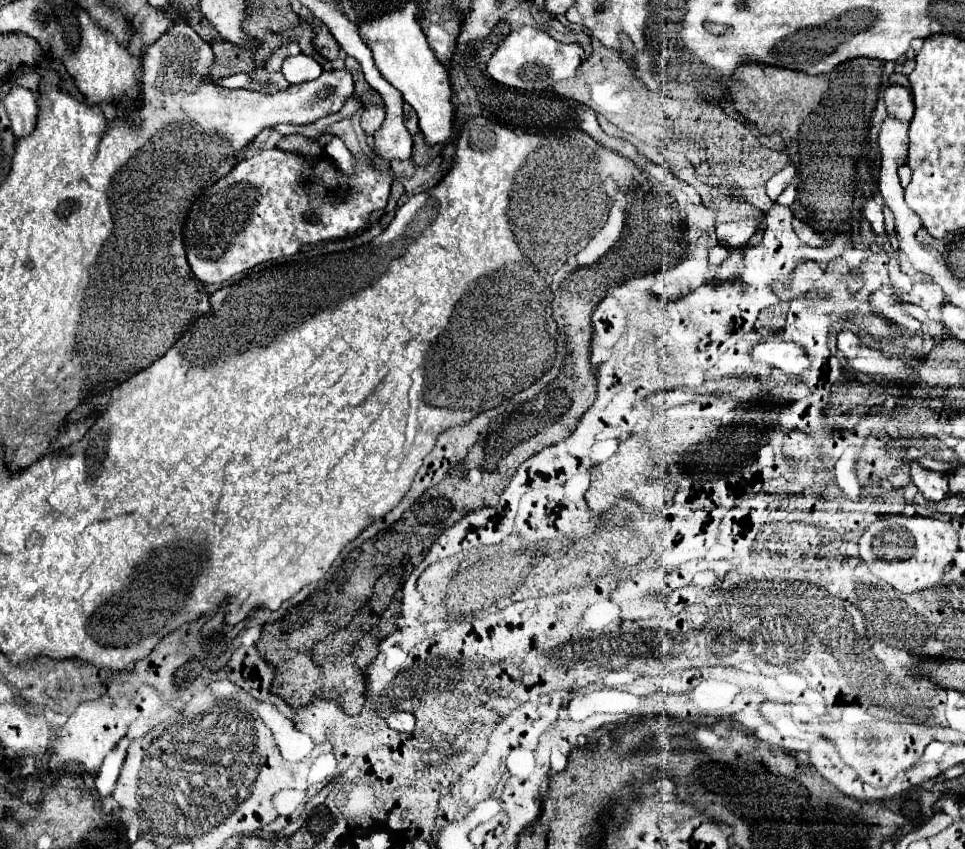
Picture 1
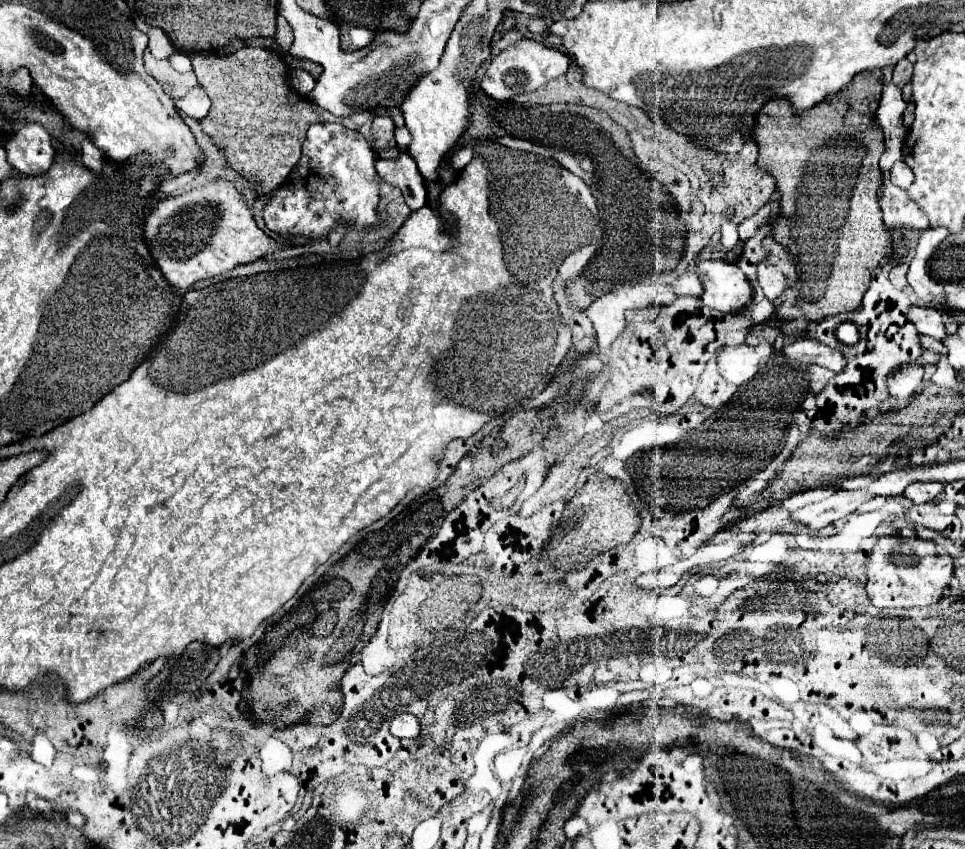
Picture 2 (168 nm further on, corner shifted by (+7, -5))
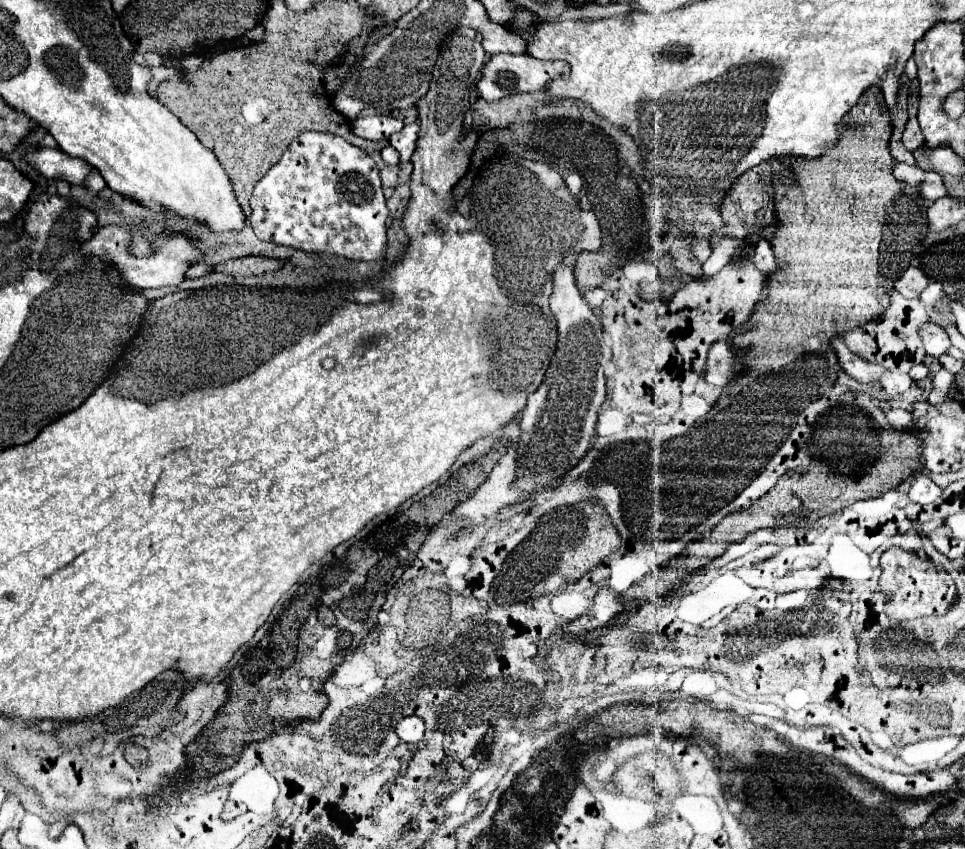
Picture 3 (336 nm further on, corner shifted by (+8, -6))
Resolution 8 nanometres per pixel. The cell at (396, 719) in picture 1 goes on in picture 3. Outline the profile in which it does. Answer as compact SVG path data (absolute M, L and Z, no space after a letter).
M406 716L396 724L396 734L404 742L420 742L424 736L424 720L418 716Z

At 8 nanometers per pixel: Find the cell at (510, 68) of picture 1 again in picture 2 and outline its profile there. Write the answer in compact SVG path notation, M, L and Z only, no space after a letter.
M523 39L507 49L503 49L497 57L491 59L491 65L485 71L485 77L481 81L481 89L485 95L497 99L497 101L507 101L515 95L539 89L541 85L545 85L551 79L557 79L561 75L567 73L569 69L569 57L567 53L553 49L553 47L545 47L539 41L529 41Z

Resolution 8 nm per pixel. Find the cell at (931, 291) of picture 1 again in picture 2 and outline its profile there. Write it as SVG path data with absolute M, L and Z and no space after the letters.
M911 307L909 309L909 321L917 327L921 335L929 335L933 339L945 339L945 325L941 321L941 315L935 309L929 307Z

